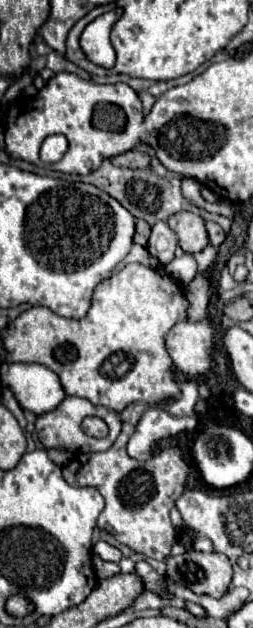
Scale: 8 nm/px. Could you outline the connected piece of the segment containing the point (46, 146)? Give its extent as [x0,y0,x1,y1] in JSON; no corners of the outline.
[41,134,69,164]

